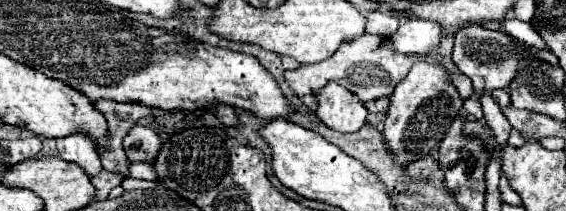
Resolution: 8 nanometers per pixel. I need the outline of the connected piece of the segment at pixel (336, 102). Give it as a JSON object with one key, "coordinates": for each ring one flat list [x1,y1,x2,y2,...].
{"coordinates":[[334,81,320,91,316,115,326,127,340,133,356,133,368,119,368,111,362,101]]}

